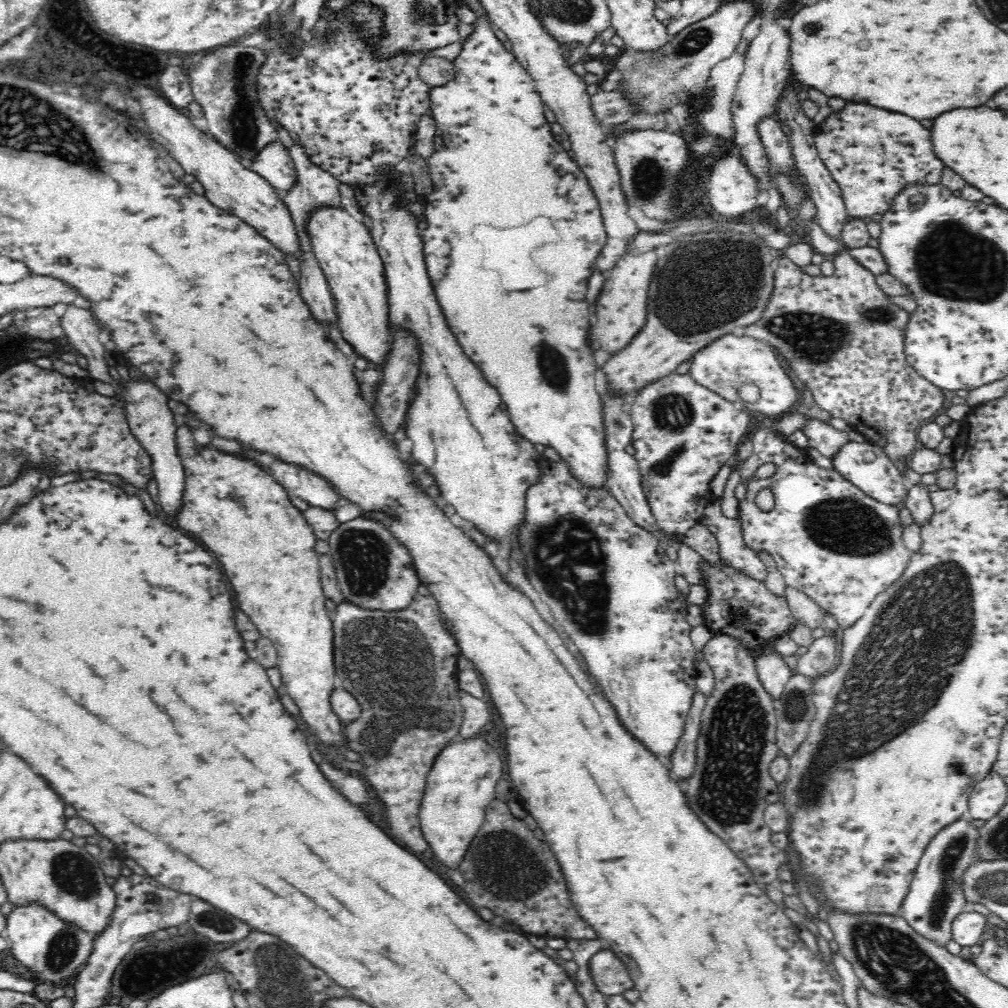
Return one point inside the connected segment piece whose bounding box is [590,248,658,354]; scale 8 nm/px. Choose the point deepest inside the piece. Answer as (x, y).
(621, 313)

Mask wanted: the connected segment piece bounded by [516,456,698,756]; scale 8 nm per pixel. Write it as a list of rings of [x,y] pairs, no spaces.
[[[540,456],[537,466],[538,480],[526,489],[526,512],[516,528],[526,578],[554,620],[582,652],[600,688],[614,700],[625,728],[630,728],[629,732],[638,736],[656,756],[670,756],[684,733],[693,696],[698,693],[694,669],[696,652],[690,638],[693,628],[686,621],[687,599],[683,595],[678,598],[680,592],[674,580],[682,574],[676,570],[676,563],[666,556],[666,550],[660,550],[658,535],[638,525],[606,486],[586,485],[562,458],[552,462]]]

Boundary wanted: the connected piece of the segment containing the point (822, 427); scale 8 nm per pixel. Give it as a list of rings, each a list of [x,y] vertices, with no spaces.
[[[806,417],[803,422],[805,425],[800,425],[798,429],[806,437],[807,445],[818,450],[823,456],[831,458],[840,446],[848,442],[848,431],[841,431],[830,423]]]

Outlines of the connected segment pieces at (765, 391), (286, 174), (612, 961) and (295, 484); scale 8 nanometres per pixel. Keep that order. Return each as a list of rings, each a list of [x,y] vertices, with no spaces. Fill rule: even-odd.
[[[726,334],[694,354],[690,362],[692,365],[689,374],[694,381],[726,397],[726,400],[734,401],[740,406],[748,406],[750,410],[774,416],[787,412],[798,400],[798,390],[790,380],[790,376],[786,374],[786,370],[780,366],[774,347],[750,336]],[[748,384],[750,386],[754,384],[758,388],[758,400],[747,404],[740,396],[740,388]]]
[[[280,141],[268,144],[256,156],[256,160],[247,166],[265,178],[272,188],[284,192],[290,192],[294,188],[298,176],[288,149]]]
[[[604,948],[590,958],[592,977],[604,995],[622,995],[634,988],[626,965],[609,949]]]
[[[274,464],[274,480],[280,483],[290,498],[304,500],[310,507],[334,512],[340,505],[340,496],[321,479],[305,468]]]

